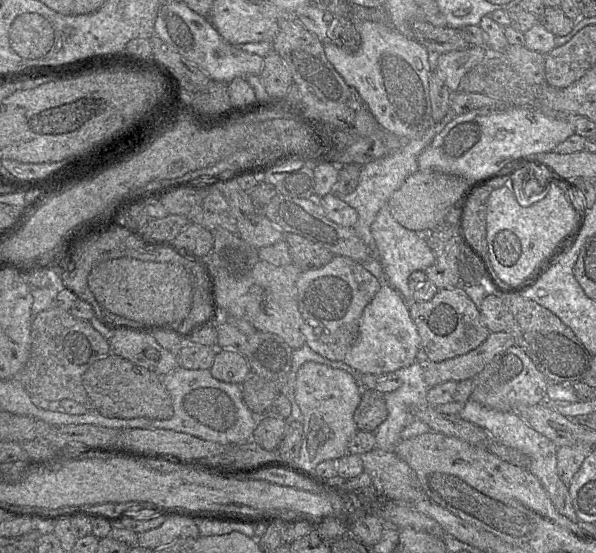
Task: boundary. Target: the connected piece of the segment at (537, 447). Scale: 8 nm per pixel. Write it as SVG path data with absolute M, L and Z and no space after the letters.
M472 398L466 402L458 416L484 429L490 435L491 441L500 442L526 454L530 458L530 472L540 481L558 512L572 522L578 522L578 517L569 495L568 485L558 475L557 446L552 440L533 429L515 412L492 409Z

